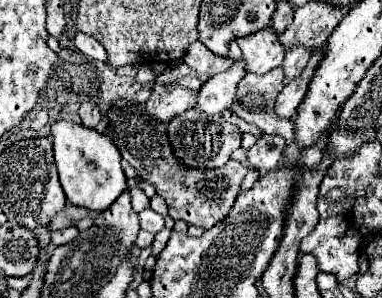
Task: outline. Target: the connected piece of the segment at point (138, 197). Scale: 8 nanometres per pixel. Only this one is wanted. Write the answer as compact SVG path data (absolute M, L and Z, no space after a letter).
M130 187L128 193L130 193L130 199L132 199L132 209L134 209L136 213L140 213L140 211L144 211L144 209L150 207L150 199L146 197L146 193L144 193L142 189Z

